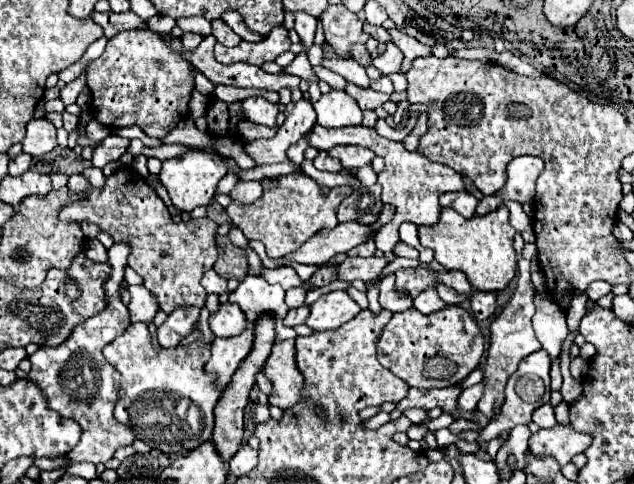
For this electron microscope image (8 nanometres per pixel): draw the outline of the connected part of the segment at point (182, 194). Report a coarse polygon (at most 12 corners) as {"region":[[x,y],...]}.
{"region":[[189,148],[163,162],[159,180],[173,206],[213,200],[227,174],[217,154]]}

